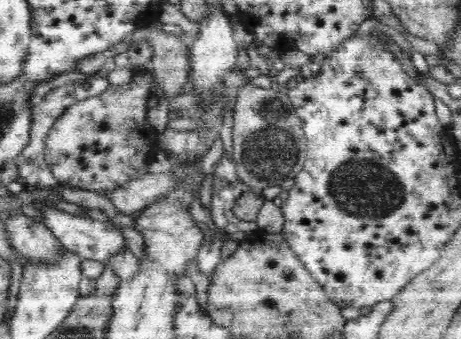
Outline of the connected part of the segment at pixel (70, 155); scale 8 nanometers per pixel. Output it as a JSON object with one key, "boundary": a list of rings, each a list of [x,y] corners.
{"boundary":[[[134,71],[129,83],[120,86],[107,86],[107,89],[103,90],[103,93],[87,97],[81,102],[71,104],[62,114],[59,119],[53,124],[53,127],[49,130],[45,139],[45,161],[49,164],[53,176],[59,184],[67,185],[72,188],[79,189],[93,189],[98,190],[99,193],[107,193],[107,189],[123,188],[126,184],[129,184],[133,179],[139,178],[141,175],[149,174],[149,164],[151,162],[151,154],[148,146],[152,146],[154,140],[158,137],[159,131],[157,131],[147,119],[147,105],[149,105],[149,99],[151,99],[151,85],[154,81],[154,72]]]}

